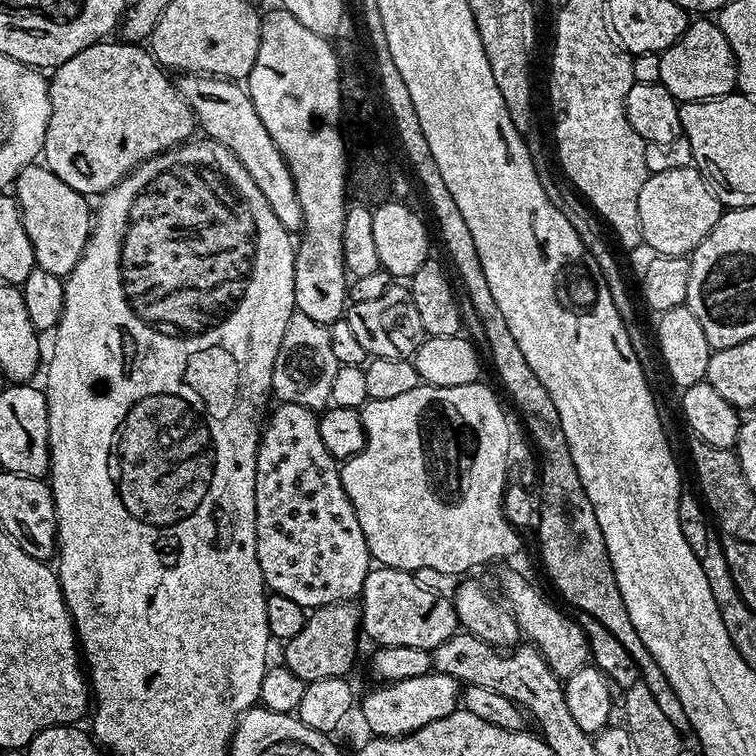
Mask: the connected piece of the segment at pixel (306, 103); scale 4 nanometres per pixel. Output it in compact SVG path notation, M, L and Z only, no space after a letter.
M264 12L260 21L260 45L258 58L246 78L248 97L254 102L254 110L258 110L258 118L269 131L270 138L287 162L290 174L294 178L294 186L298 194L298 202L302 206L302 235L296 248L296 265L294 266L294 298L296 311L306 314L306 318L314 318L314 322L325 326L332 325L335 320L345 315L348 299L350 277L344 266L342 254L342 226L346 218L349 201L344 200L346 187L341 176L349 162L342 154L340 140L336 139L336 108L342 103L340 96L342 75L333 64L332 55L326 46L325 37L314 34L314 30L306 30L298 18L290 13Z

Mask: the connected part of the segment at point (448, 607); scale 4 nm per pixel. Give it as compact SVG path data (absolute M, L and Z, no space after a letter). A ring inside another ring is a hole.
M373 567L364 580L363 600L364 604L359 605L363 635L377 640L375 643L380 646L408 646L431 650L442 646L446 638L456 635L458 631L455 603L447 596L439 596L418 586L415 575L404 572L401 568Z

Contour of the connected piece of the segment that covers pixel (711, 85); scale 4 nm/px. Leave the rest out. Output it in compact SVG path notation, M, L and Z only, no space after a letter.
M696 18L688 28L660 57L660 83L677 102L713 100L727 96L737 87L736 55L732 53L726 34L722 34L719 23L712 24L708 18Z

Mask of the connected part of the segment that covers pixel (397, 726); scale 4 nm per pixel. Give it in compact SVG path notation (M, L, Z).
M431 670L422 677L406 678L392 683L381 683L380 688L372 688L364 696L364 701L359 701L358 712L364 715L368 728L373 737L408 736L414 730L426 726L430 722L438 722L438 718L446 718L451 712L457 711L462 700L462 685L453 676L447 676L441 672Z

